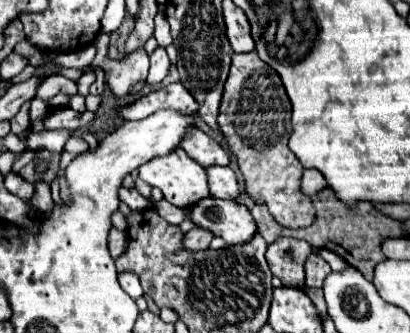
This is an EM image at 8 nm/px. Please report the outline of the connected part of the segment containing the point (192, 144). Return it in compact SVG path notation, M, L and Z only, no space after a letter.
M189 126L181 144L179 144L193 160L197 160L201 166L227 166L229 164L229 154L213 140L209 138L203 130L197 126Z

